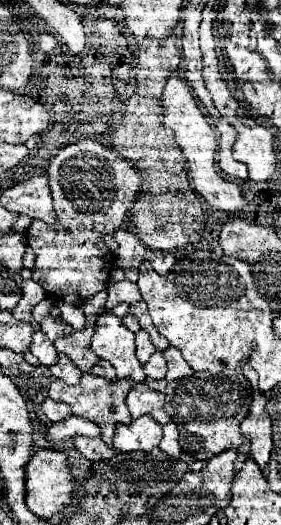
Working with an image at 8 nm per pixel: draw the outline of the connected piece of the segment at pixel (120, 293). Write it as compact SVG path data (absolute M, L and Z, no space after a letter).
M124 279L124 281L108 285L106 311L110 311L118 303L138 303L138 301L142 301L142 297L140 297L140 289L136 283Z

